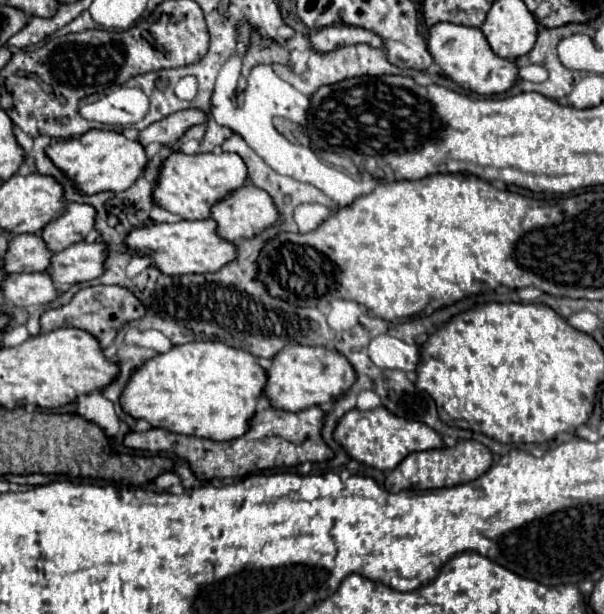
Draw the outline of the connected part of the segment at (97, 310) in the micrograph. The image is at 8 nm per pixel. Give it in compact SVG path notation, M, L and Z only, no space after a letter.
M98 285L98 287L88 287L88 289L78 291L74 295L74 299L64 307L48 309L42 315L40 325L42 325L44 331L54 331L54 329L60 329L60 327L78 327L78 329L84 329L84 331L92 333L100 341L102 347L108 347L108 345L114 343L118 331L124 325L128 325L130 321L142 319L144 311L146 311L144 303L140 303L140 299L136 299L136 295L132 295L132 291L128 291L126 287Z

